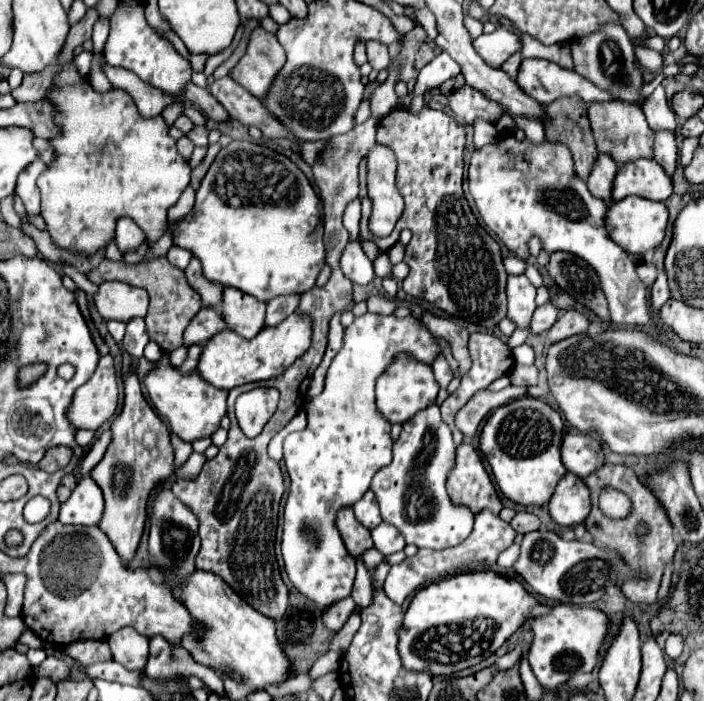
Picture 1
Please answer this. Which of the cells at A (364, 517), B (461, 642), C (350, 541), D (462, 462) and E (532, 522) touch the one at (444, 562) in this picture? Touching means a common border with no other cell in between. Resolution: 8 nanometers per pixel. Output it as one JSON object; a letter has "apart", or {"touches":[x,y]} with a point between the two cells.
{"A":"apart","B":{"touches":[445,578]},"C":"apart","D":{"touches":[489,512]},"E":{"touches":[513,528]}}

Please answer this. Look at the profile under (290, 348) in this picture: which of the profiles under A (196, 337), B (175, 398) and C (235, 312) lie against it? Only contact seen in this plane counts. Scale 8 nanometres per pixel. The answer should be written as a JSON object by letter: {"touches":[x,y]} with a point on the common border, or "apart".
{"A":{"touches":[213,336]},"B":{"touches":[208,382]},"C":{"touches":[244,337]}}

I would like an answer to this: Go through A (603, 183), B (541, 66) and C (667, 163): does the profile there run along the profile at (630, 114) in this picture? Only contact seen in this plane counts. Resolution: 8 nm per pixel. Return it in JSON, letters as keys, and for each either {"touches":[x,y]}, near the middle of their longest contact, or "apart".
{"A":{"touches":[609,157]},"B":{"touches":[599,100]},"C":{"touches":[653,145]}}

